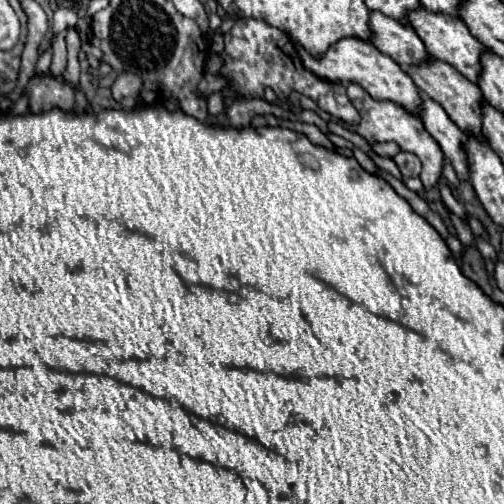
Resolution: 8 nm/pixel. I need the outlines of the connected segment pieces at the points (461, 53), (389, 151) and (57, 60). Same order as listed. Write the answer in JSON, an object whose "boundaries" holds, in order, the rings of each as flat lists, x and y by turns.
{"boundaries":[[[418,8,414,12,408,14,408,20,412,24,412,28,416,30,416,34,424,40,426,44,426,50,436,58,436,60,442,60,442,62,448,62,450,66,454,66,462,76,466,76,470,82,478,82,480,78,480,56,484,52,488,52,488,48,476,40,470,30,466,28,466,24,462,20,456,20,456,18,450,18,446,14,436,14,436,12,430,12,426,8]],[[374,144,372,150,374,150,378,156,382,156,382,158,392,158,392,156,396,156,396,154,400,152,400,148,398,148,396,144]],[[64,34,54,36,54,56,52,56,52,66,50,66,50,74,52,76,60,76,66,68,66,42,64,42]]]}

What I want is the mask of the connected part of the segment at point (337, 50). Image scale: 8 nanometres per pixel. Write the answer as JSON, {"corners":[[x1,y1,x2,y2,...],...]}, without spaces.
{"corners":[[344,38,334,46,330,46,330,50,320,60,312,60,312,62,314,64,310,66,310,70,320,78,340,82,340,84,348,84,348,82,360,84,374,100,396,102,410,114,420,112,420,106,422,106,420,88,390,56,382,54,372,42,364,42,358,38]]}

